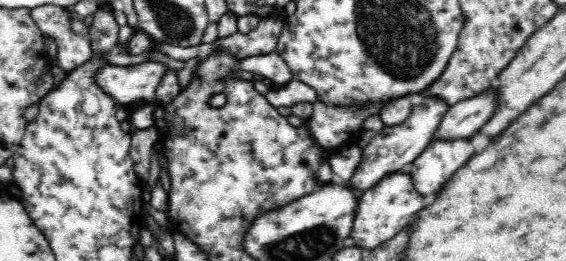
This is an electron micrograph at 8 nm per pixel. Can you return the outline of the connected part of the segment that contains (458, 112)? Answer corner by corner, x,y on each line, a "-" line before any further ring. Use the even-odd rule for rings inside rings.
493,89
451,105
442,116
433,140
470,139
478,129
483,128
483,124
487,124
496,105
497,95

